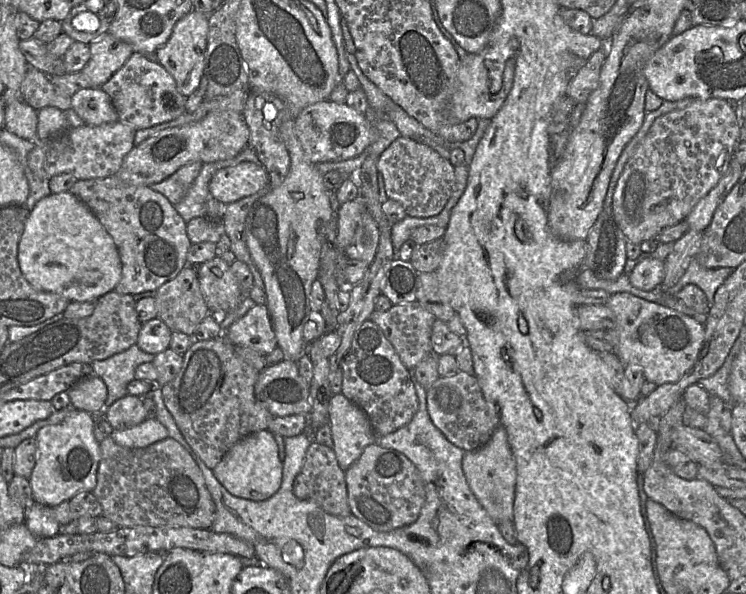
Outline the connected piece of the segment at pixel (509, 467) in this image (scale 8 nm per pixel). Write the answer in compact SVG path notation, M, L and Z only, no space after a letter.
M499 424L484 445L464 451L462 468L470 489L493 521L513 521L517 471L506 429Z

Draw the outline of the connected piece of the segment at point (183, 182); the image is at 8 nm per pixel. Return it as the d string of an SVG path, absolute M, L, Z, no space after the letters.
M202 162L187 163L168 178L149 185L149 187L164 195L174 206L186 195L192 183L200 173L202 165Z

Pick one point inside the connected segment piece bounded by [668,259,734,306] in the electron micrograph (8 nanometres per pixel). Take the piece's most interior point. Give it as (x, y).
(708, 280)

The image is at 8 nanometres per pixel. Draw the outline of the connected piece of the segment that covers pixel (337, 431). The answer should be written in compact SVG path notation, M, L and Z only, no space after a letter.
M341 392L332 396L329 422L333 450L344 472L360 458L368 445L378 443L378 437L367 415Z

